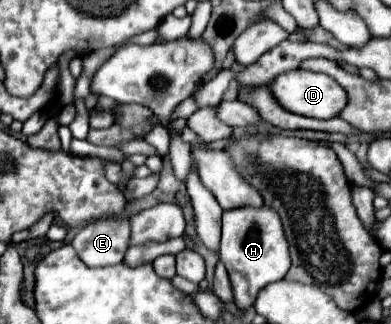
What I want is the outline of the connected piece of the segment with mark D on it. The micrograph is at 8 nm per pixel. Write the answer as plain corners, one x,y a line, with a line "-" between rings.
292,70
292,72
284,72
278,78
274,78
270,82
270,88
274,92
274,96
278,98
278,102
294,112
294,114
302,114
302,116
310,116
310,118
334,118
338,116
344,106
348,104
348,94
346,90
330,76
326,74
318,74
318,72
310,72
310,70

